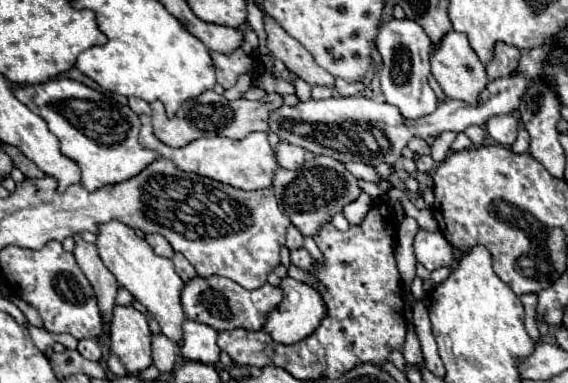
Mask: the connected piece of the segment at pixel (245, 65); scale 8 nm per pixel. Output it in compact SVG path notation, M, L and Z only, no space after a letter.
M242 48L234 50L230 56L212 52L212 58L214 58L214 66L216 66L216 80L224 90L232 88L240 74L244 74L244 72L252 74L258 68L258 62L250 56L246 56Z

